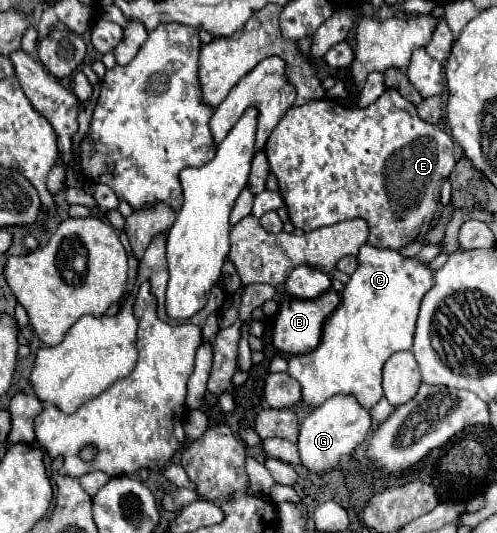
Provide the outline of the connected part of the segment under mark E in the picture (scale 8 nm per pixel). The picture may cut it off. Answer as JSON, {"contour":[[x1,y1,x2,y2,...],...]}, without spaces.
{"contour":[[387,89,377,103,365,107,365,109,347,109,331,99,321,99,321,101,309,101,309,105,303,105,301,109,289,109,285,113,285,117,279,121,277,129,269,135,267,145,265,145,265,155,269,159,271,171,277,175,279,181,279,193,287,205,291,223,301,229,301,231,313,231,319,229,323,225,333,225,339,221,347,221,347,219,365,219,367,227,369,227,369,237,367,237,367,245,373,247,381,247,381,249,403,249,405,245,409,245,411,241,415,241,419,235,425,235,437,209,439,209,439,193,441,193,441,185,443,181,449,177,449,173,455,167,455,159,453,159,453,139,441,131,437,125,429,125,425,121,421,121,417,117,417,109,413,103,409,103,407,99,403,99,395,89]]}

